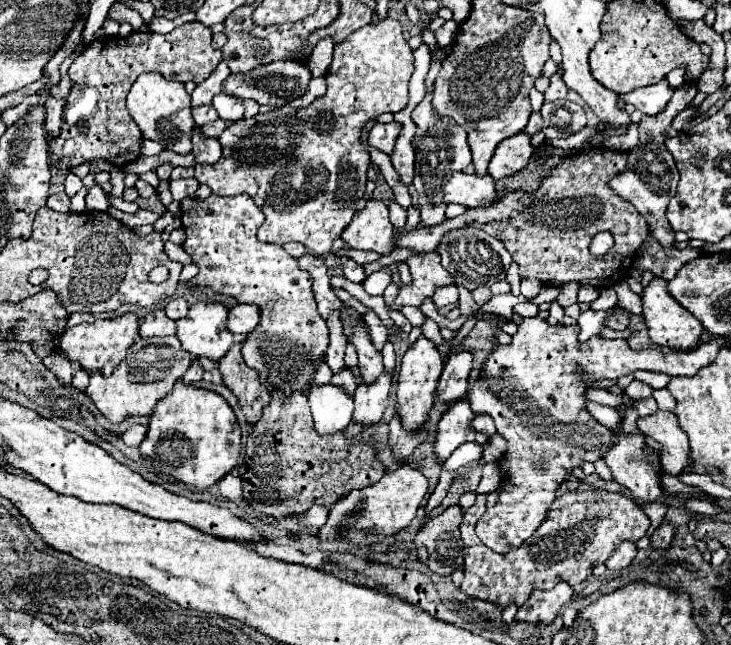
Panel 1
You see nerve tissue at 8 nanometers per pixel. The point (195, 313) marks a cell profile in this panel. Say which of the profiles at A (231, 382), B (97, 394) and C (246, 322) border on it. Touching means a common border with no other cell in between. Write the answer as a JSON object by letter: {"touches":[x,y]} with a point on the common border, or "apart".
{"A":{"touches":[226,352]},"B":{"touches":[182,348]},"C":{"touches":[227,328]}}

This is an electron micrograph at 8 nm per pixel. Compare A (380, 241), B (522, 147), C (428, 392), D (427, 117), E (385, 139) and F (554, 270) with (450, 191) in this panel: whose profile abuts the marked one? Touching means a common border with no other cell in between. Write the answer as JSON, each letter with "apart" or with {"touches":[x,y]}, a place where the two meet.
{"A":"apart","B":{"touches":[491,177]},"C":"apart","D":{"touches":[443,186]},"E":"apart","F":{"touches":[481,207]}}

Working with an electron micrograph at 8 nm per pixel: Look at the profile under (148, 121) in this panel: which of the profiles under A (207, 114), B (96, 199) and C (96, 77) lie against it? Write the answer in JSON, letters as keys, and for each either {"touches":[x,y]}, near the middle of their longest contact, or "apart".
{"A":{"touches":[192,116]},"B":"apart","C":{"touches":[131,87]}}

